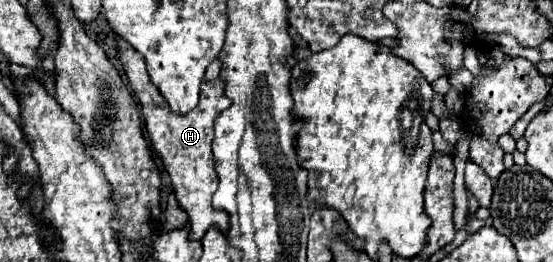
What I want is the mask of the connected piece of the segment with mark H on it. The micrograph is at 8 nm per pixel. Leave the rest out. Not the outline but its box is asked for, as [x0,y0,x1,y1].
[118,40,232,240]

